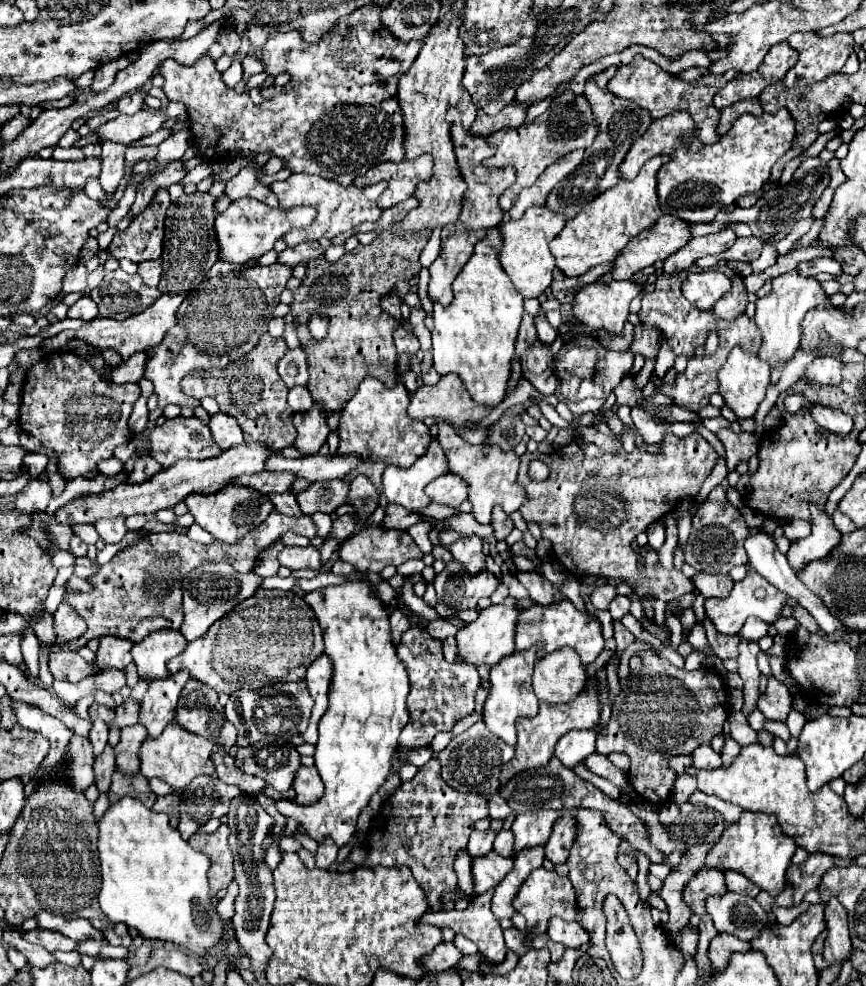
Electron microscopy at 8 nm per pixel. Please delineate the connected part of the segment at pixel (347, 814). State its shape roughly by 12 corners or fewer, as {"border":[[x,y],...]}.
{"border":[[369,579],[303,595],[333,663],[315,805],[343,847],[385,783],[409,677]]}

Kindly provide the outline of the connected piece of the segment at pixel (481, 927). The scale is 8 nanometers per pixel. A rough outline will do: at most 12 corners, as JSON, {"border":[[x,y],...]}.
{"border":[[493,891],[465,911],[429,911],[421,923],[451,927],[503,963],[503,929],[491,913]]}

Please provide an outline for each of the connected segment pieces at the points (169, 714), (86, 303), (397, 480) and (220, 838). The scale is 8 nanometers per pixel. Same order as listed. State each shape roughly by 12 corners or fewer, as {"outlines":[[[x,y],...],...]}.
{"outlines":[[[181,669],[153,679],[141,701],[139,723],[149,737],[173,721],[189,681]],[[81,297],[67,317],[95,319],[97,305],[89,297]],[[439,443],[413,467],[389,465],[383,493],[409,511],[431,503],[429,481],[447,473]],[[229,827],[195,833],[189,845],[209,855],[209,895],[233,879]]]}

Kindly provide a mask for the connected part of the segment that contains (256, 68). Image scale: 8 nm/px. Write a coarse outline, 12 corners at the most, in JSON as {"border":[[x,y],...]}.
{"border":[[257,57],[243,59],[245,77],[261,73],[263,65]]}

